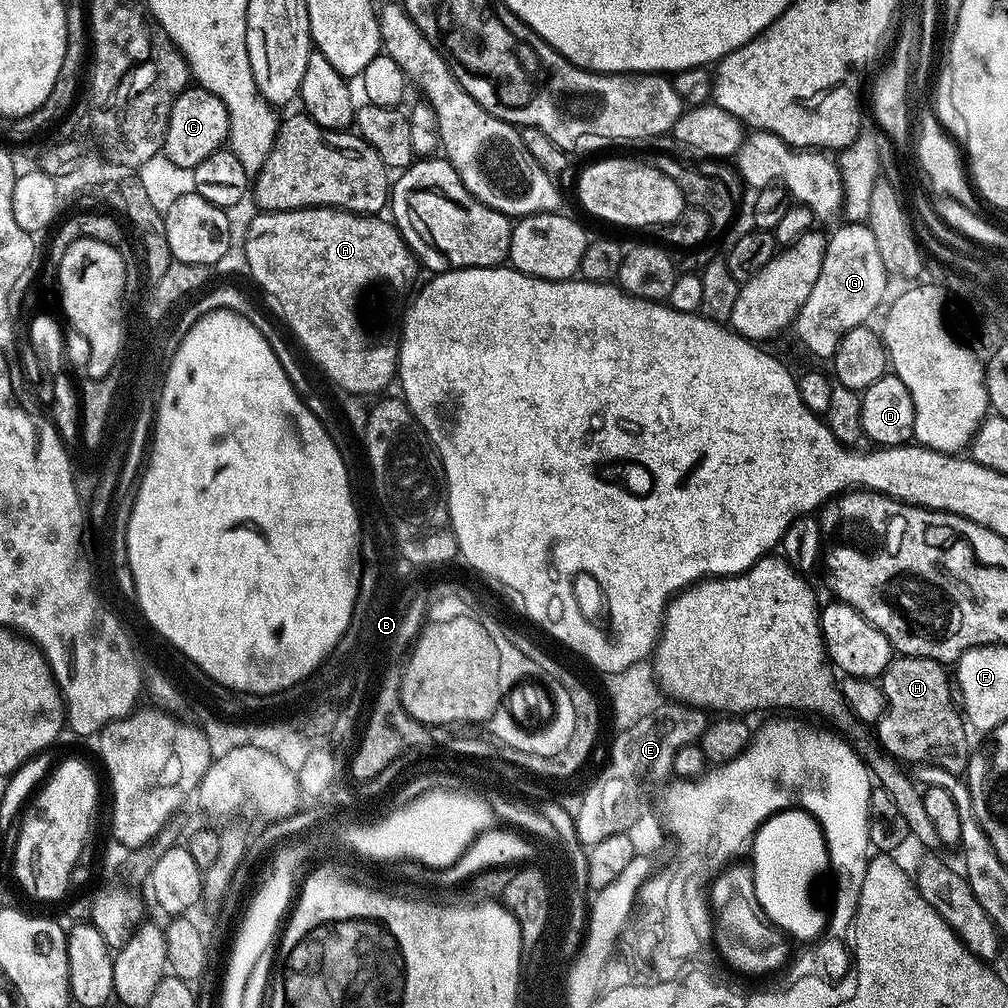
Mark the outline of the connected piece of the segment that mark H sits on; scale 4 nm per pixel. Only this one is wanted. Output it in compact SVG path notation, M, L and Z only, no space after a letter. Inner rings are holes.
M897 655L893 659L892 663L889 664L888 668L884 671L882 677L882 687L884 690L884 713L880 715L880 719L875 721L874 728L876 728L876 736L880 739L880 744L887 755L895 758L897 761L905 762L904 760L909 760L912 766L918 764L933 764L934 766L942 766L946 770L951 772L963 773L968 767L968 758L970 755L970 749L968 749L968 732L969 729L966 727L965 717L962 715L961 709L958 704L952 700L950 686L952 680L950 679L950 672L945 665L941 664L939 660L932 660L929 656L902 656Z

